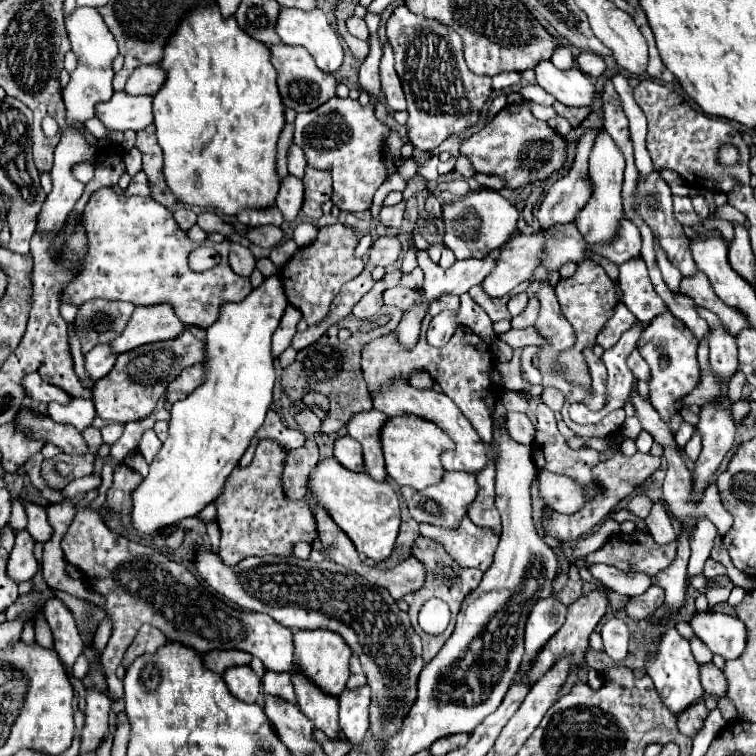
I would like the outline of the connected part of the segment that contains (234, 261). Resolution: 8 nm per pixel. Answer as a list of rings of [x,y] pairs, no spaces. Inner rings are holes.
[[[232,244],[230,268],[234,272],[238,272],[238,276],[250,276],[254,266],[256,266],[256,260],[254,260],[252,252],[246,246],[242,246],[242,244]]]

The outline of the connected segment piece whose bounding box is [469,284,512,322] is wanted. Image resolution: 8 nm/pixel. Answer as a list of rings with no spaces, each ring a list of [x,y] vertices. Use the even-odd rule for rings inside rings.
[[[480,284],[473,286],[469,290],[469,293],[475,293],[476,304],[478,304],[480,308],[484,308],[484,312],[490,316],[492,322],[510,320],[510,318],[512,318],[510,312],[508,312],[508,308],[506,308],[506,304],[508,304],[508,300],[510,300],[510,294],[504,296],[504,298],[488,298],[488,296],[484,296],[484,290],[482,290]]]

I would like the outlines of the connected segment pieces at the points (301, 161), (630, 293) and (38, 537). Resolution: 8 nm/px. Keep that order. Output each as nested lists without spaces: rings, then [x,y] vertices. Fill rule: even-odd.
[[[292,144],[290,146],[290,152],[288,152],[288,172],[296,178],[304,178],[304,168],[306,168],[306,158],[304,158],[304,152]]]
[[[630,260],[622,264],[618,284],[622,290],[622,302],[644,326],[668,310],[668,304],[654,292],[642,260]]]
[[[26,500],[24,502],[24,508],[26,508],[26,516],[28,516],[28,534],[34,538],[34,542],[48,542],[52,538],[52,526],[48,524],[48,514],[44,510],[42,504],[36,504],[32,500]]]

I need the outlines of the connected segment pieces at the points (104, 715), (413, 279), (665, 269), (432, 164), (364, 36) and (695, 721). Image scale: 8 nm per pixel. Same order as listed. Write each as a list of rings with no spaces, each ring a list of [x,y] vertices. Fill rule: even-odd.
[[[94,686],[86,688],[86,720],[84,728],[78,732],[80,736],[80,754],[96,750],[108,734],[110,728],[110,698],[108,692],[100,692]]]
[[[415,268],[410,273],[402,273],[399,281],[399,286],[410,288],[413,290],[420,290],[423,284],[424,275],[419,268]]]
[[[656,244],[656,252],[658,252],[658,266],[662,270],[662,278],[666,282],[666,286],[672,290],[672,292],[678,292],[678,286],[680,286],[680,280],[682,280],[682,274],[676,272],[676,268],[672,268],[666,260],[666,256],[660,252],[658,244]]]
[[[434,156],[434,158],[430,158],[430,160],[416,160],[416,164],[418,164],[418,174],[422,174],[426,180],[438,180],[440,178],[440,174],[438,174],[438,170],[436,170],[436,166],[438,166],[438,158]]]
[[[352,16],[352,18],[346,22],[346,26],[348,26],[348,32],[350,32],[352,36],[356,36],[356,38],[360,38],[360,40],[368,40],[368,38],[370,38],[370,32],[368,32],[368,26],[366,26],[364,18]]]
[[[698,702],[694,706],[690,706],[688,710],[684,710],[680,716],[678,716],[678,730],[690,738],[694,738],[702,726],[704,726],[704,720],[708,716],[708,710],[704,706],[704,702]]]

